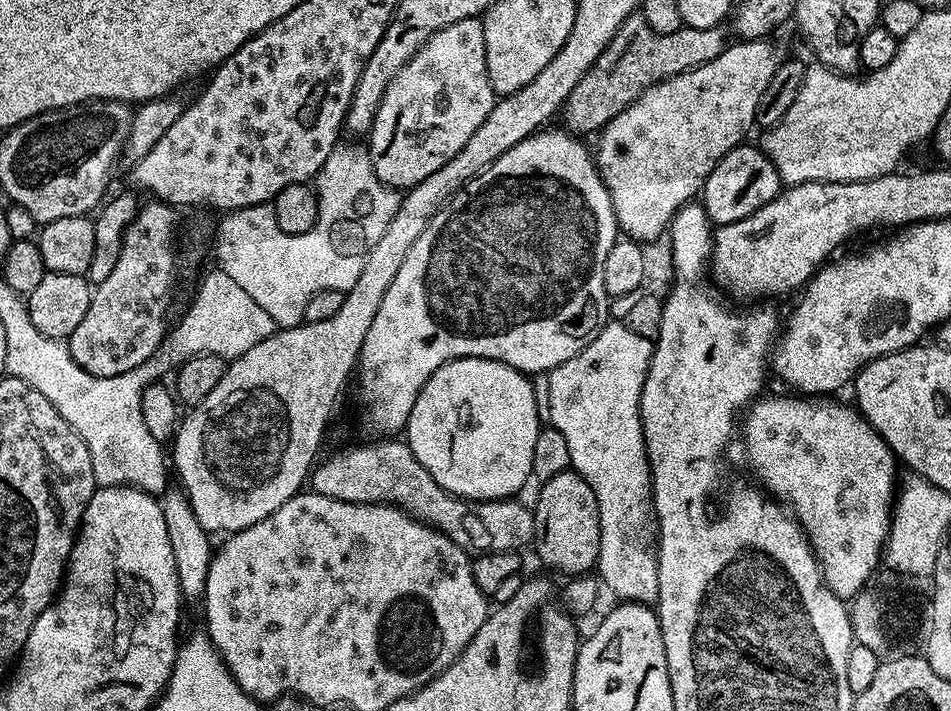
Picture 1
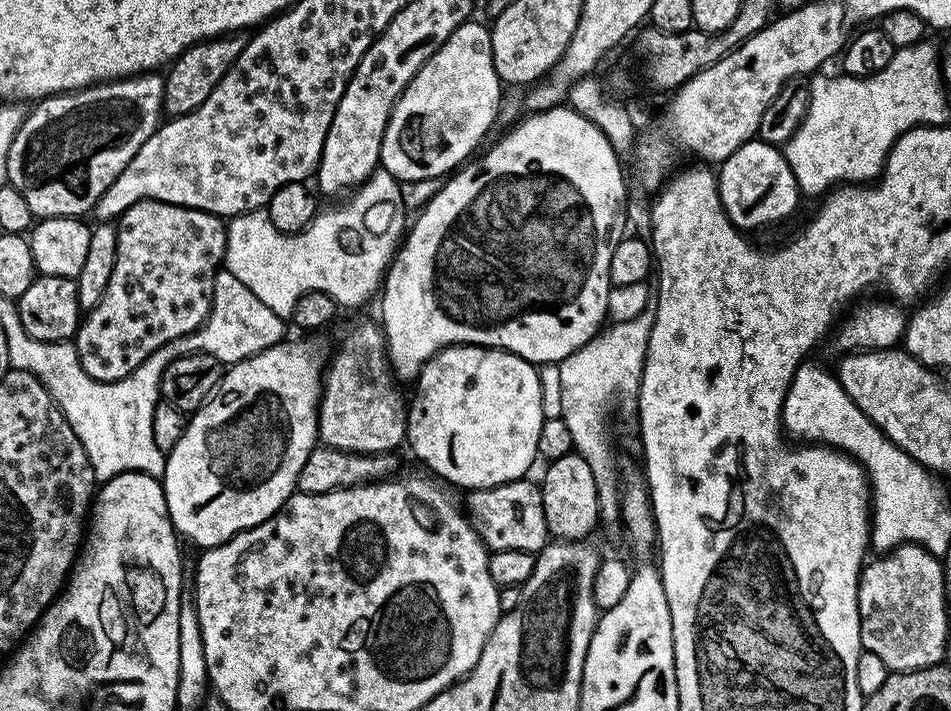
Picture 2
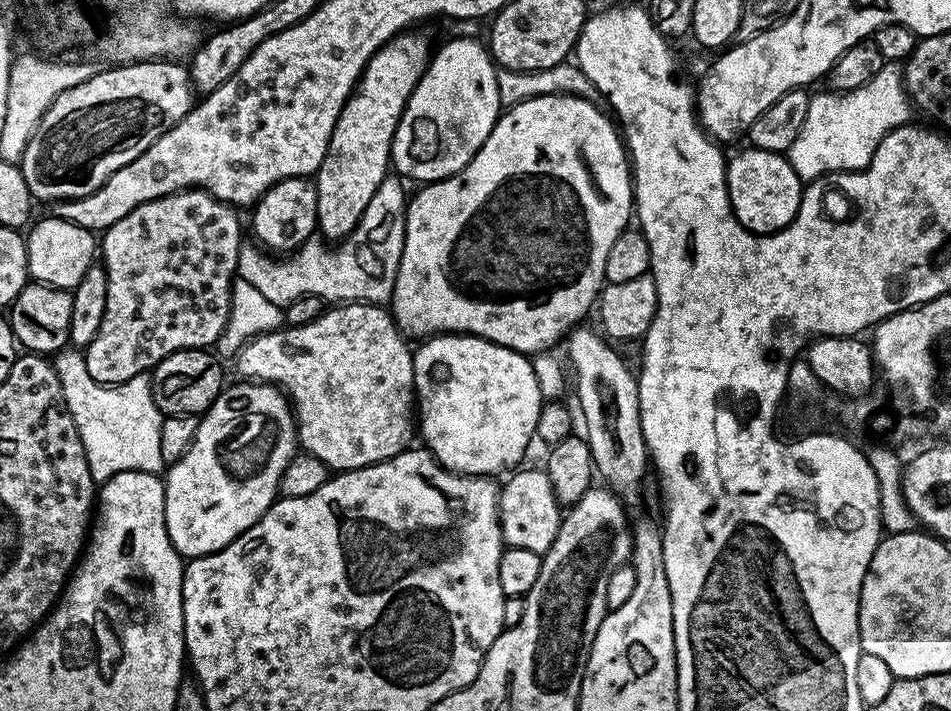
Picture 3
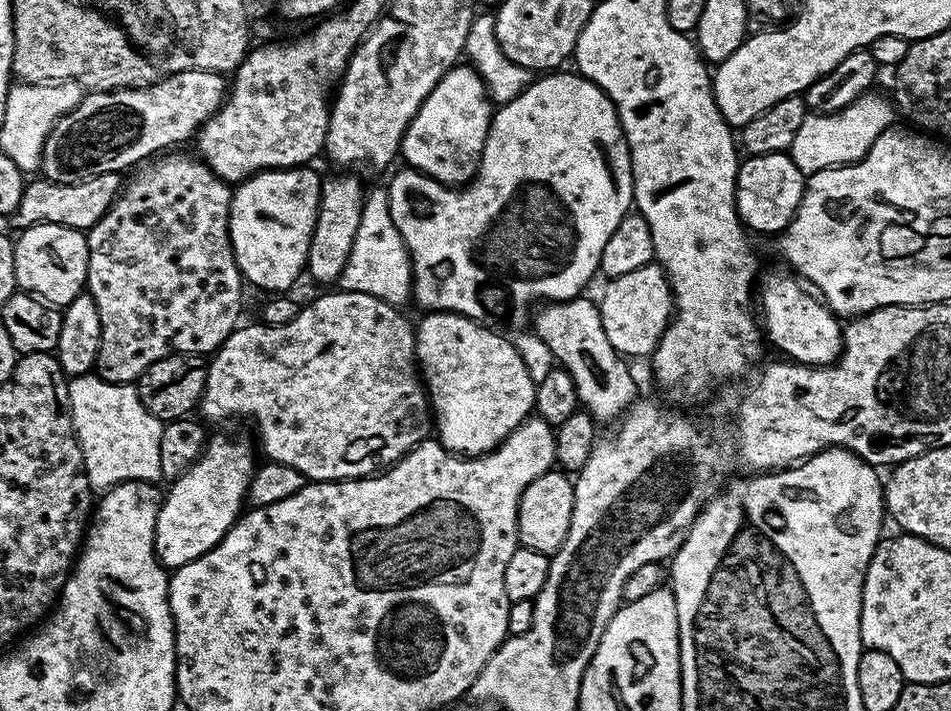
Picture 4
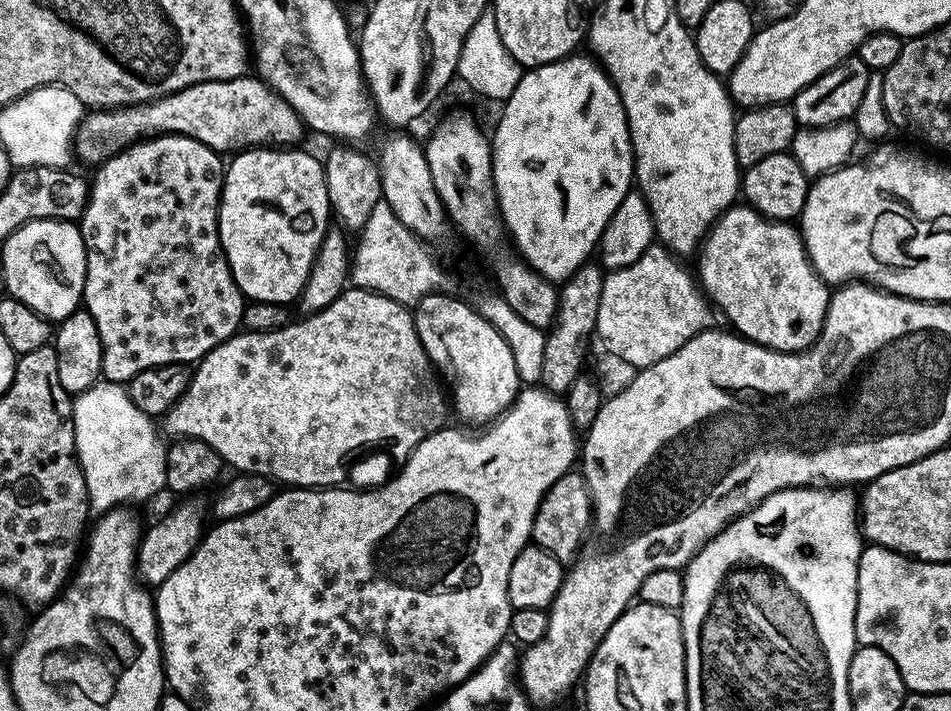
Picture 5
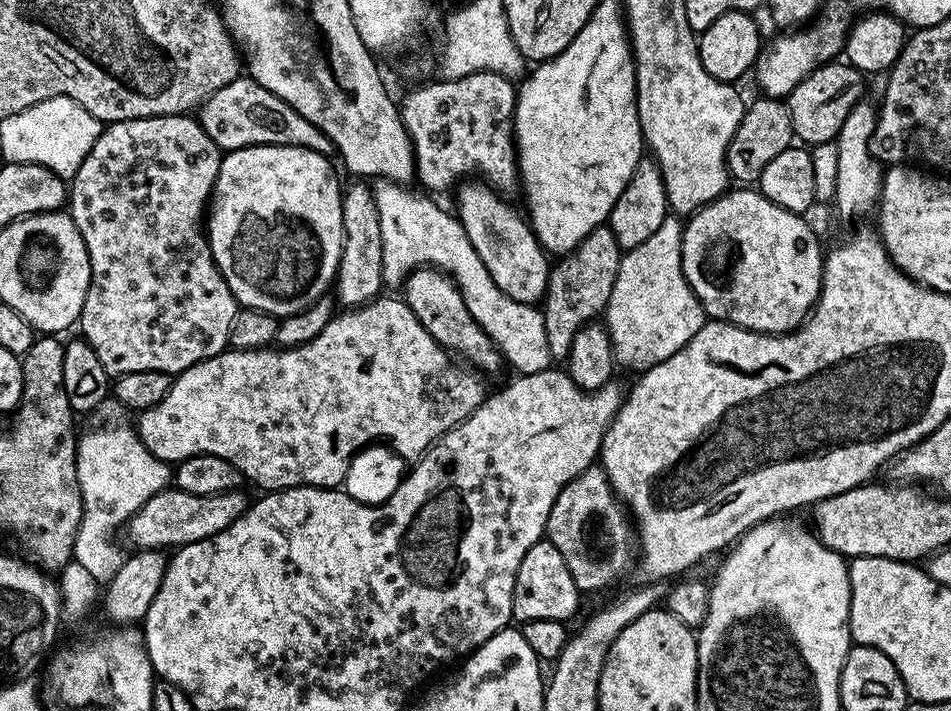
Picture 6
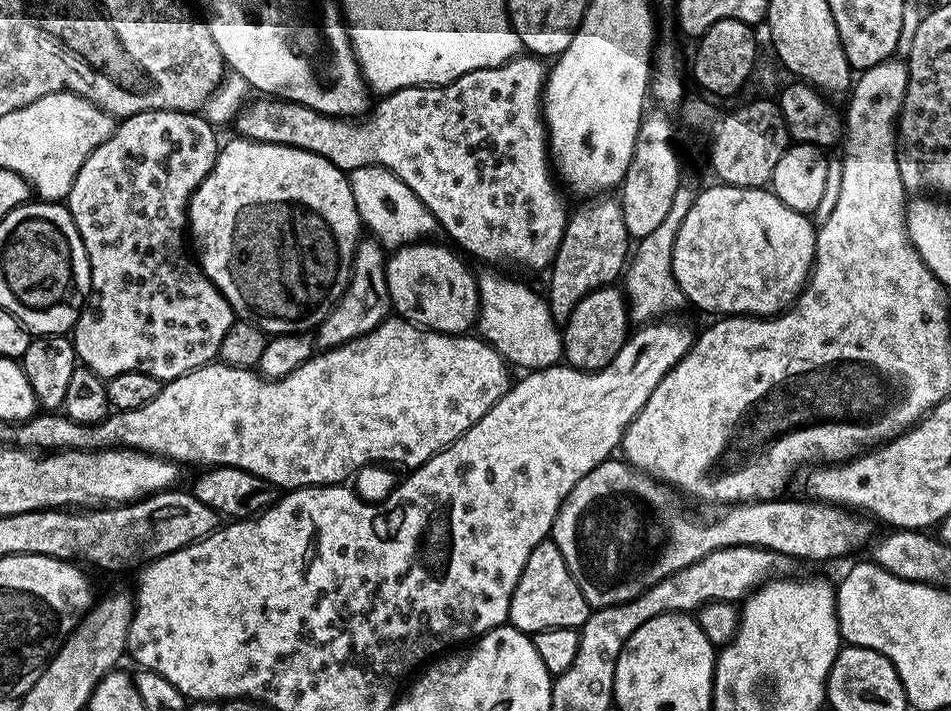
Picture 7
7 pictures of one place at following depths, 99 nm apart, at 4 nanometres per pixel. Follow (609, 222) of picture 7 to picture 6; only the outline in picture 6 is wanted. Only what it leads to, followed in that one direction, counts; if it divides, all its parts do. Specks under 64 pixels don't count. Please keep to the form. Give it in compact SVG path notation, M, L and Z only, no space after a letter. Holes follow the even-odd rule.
M601 226L590 230L590 234L578 242L573 252L563 253L557 259L560 261L551 265L542 311L546 322L546 342L550 346L553 361L567 361L574 334L578 334L603 313L614 291L614 282L618 279L621 255L618 238L614 238L611 228Z

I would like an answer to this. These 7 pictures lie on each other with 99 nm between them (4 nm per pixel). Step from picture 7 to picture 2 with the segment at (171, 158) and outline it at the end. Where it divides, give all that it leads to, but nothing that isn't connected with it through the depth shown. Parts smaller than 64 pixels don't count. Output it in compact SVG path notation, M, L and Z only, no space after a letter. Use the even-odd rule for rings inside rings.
M143 200L134 206L130 206L130 210L126 210L118 217L116 237L118 238L118 254L114 258L114 274L110 274L110 286L106 286L106 294L102 294L100 301L81 319L80 326L77 328L74 337L76 353L80 359L82 370L86 370L86 374L90 374L90 378L101 380L102 382L110 382L111 384L130 375L142 362L146 362L146 358L150 358L150 354L154 354L154 350L158 350L178 338L190 335L191 332L198 330L204 325L212 305L214 278L216 273L221 271L224 262L226 224L221 217L209 212L194 210L186 206L174 206L170 202L162 202L161 200Z

